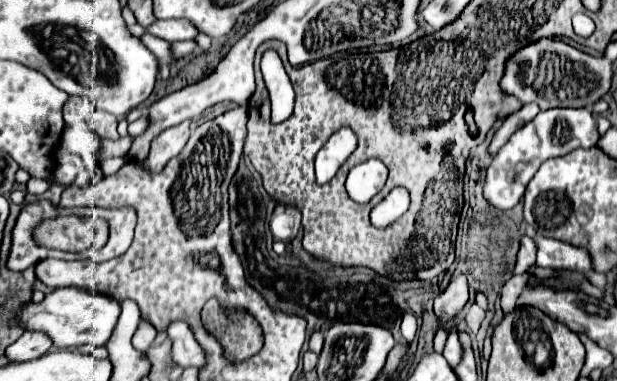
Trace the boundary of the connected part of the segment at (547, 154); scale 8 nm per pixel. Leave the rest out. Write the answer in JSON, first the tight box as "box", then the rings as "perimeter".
{"box":[485,108,597,210],"perimeter":[[[553,108],[539,112],[529,124],[517,130],[493,158],[487,168],[485,198],[499,210],[511,210],[523,198],[525,188],[539,170],[541,162],[555,156],[565,156],[575,148],[593,148],[597,146],[597,140],[597,120],[587,108]]]}

